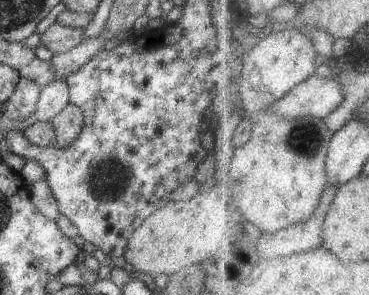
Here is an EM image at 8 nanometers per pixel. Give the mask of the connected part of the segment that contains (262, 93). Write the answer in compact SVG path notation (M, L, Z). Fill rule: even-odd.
M288 28L279 33L272 32L252 45L252 51L245 58L245 71L240 82L242 106L249 115L268 109L318 72L319 52L315 42L302 33L300 28Z

